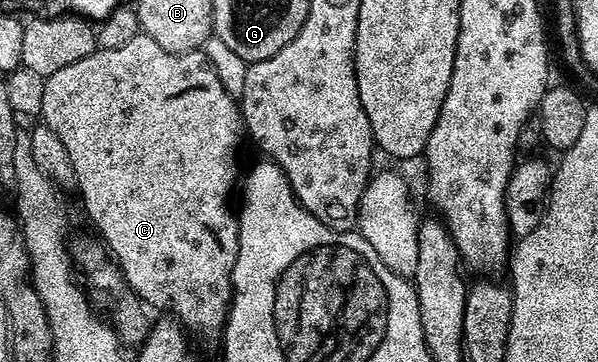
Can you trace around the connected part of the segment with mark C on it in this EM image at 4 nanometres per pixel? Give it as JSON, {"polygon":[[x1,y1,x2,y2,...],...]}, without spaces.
{"polygon":[[139,32,121,48,95,49,93,54,84,56,84,60,76,60,76,64,68,64,68,68,60,68,60,72,52,72,52,76,45,78,40,118,67,149,75,172,76,189,82,193,82,206,86,209,87,216,94,221,95,228,102,233,101,241,126,278,127,285,147,307,155,306,162,310,158,312,173,316,187,331,217,335,226,323,230,308,230,281,238,255,238,220,232,206,230,210,230,193,233,190,235,193,236,183,240,178,238,149,242,146,242,138,244,139,244,123,235,95,229,94,222,87,222,77,216,72,210,57,202,50,173,54,160,48,160,44,156,44,156,40,152,40,147,34]]}

